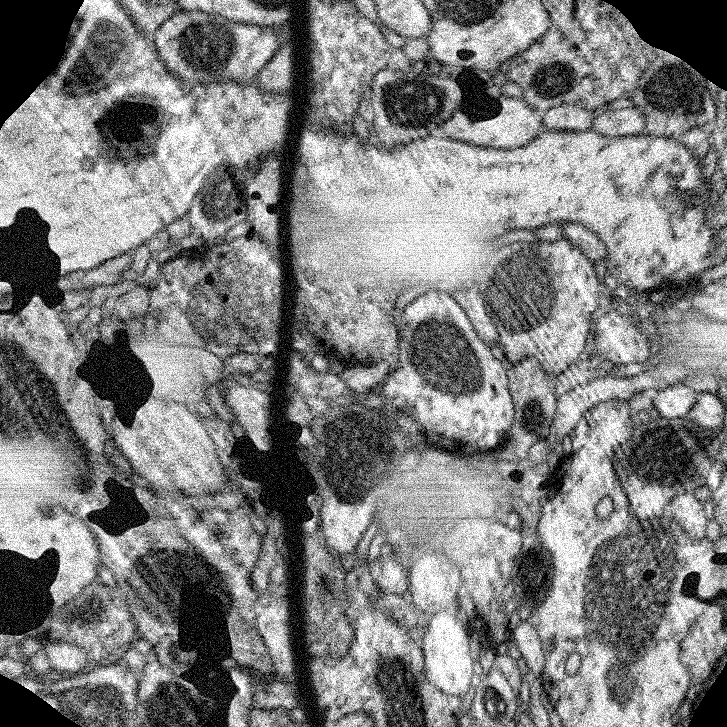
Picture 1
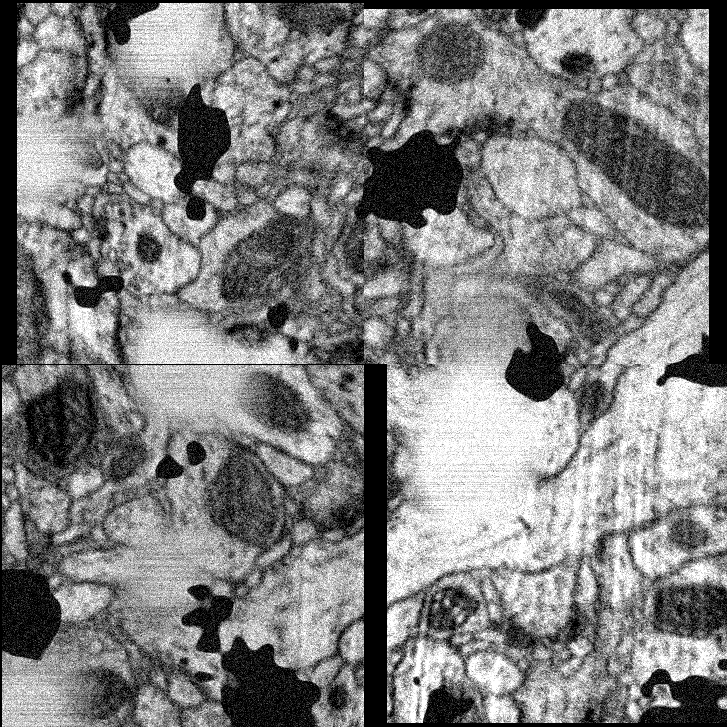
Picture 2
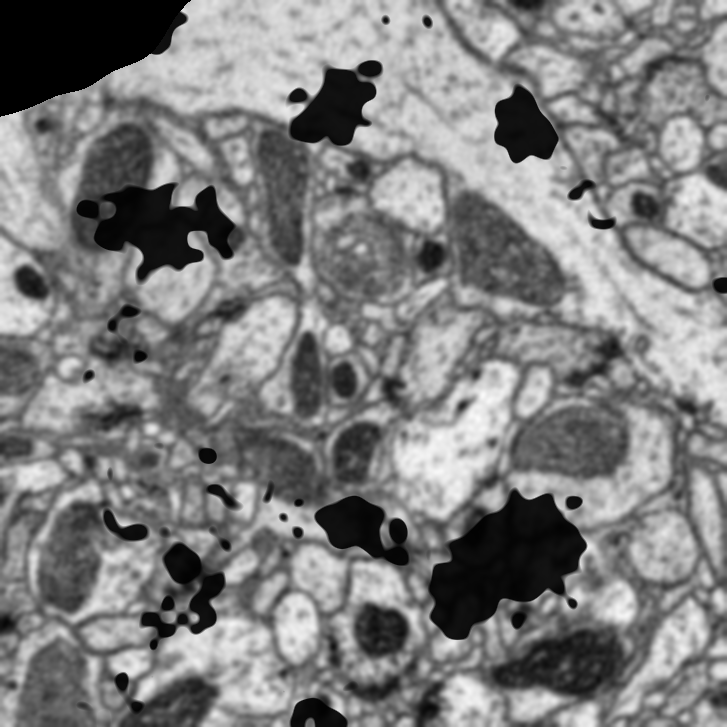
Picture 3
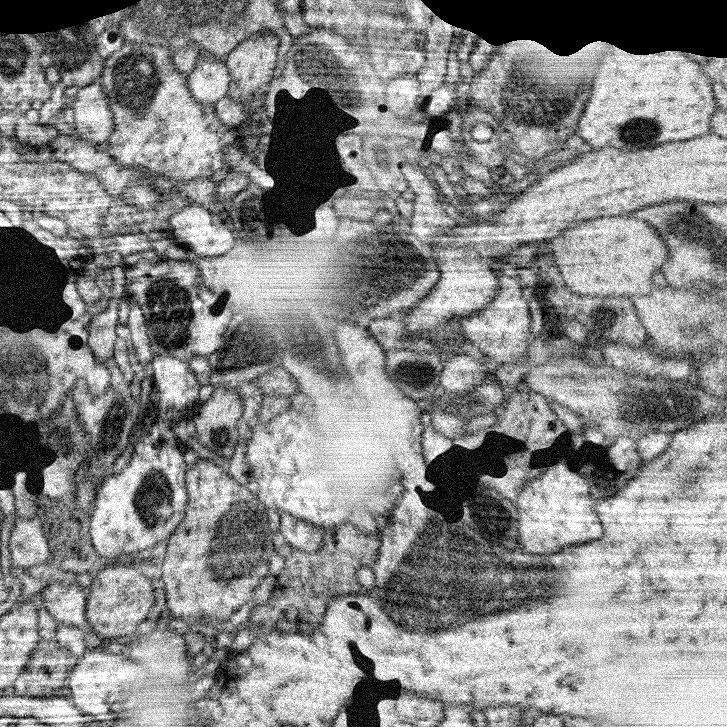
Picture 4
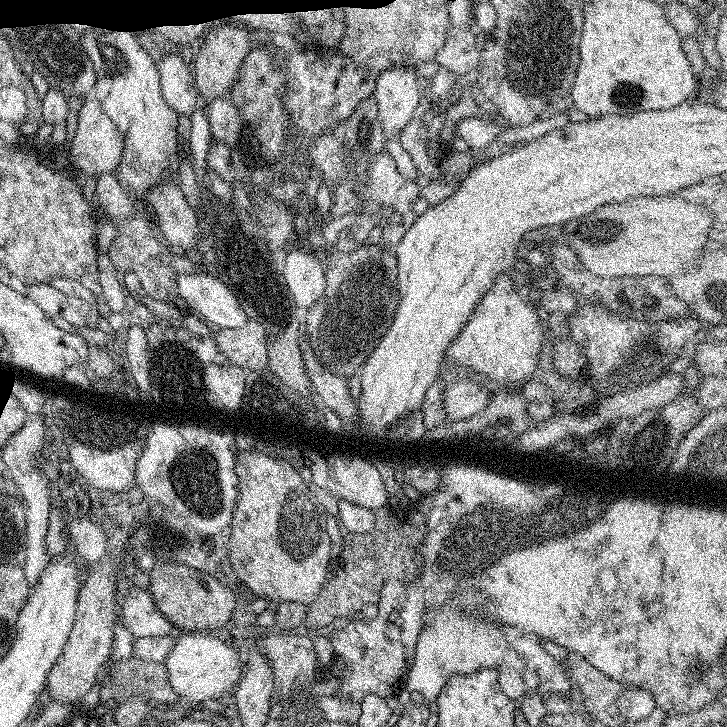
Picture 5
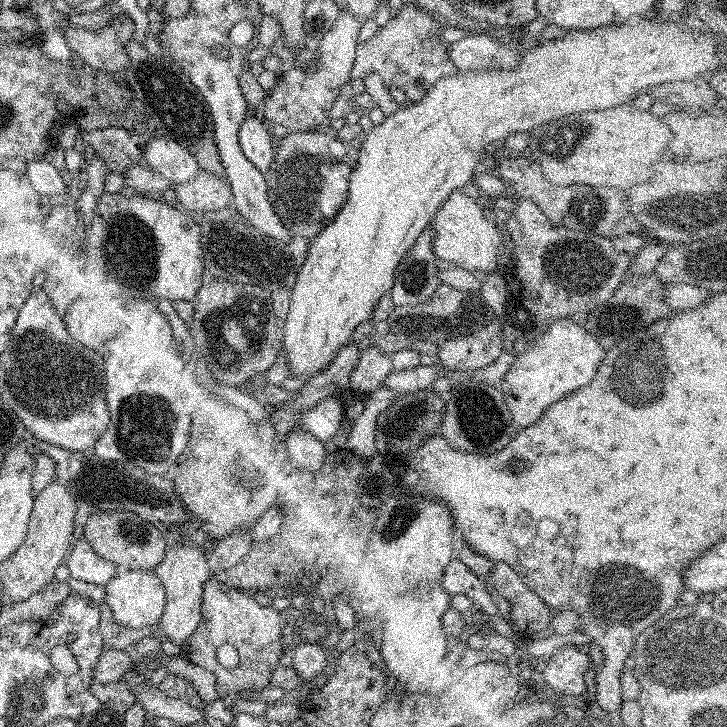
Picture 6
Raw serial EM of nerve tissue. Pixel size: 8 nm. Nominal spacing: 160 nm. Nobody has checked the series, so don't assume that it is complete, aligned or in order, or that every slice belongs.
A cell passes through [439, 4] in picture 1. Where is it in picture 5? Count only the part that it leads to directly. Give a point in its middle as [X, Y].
[475, 717]

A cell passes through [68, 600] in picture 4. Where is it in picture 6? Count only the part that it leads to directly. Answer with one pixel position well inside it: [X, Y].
[84, 565]

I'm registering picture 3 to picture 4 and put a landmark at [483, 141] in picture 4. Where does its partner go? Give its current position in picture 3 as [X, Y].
[71, 391]

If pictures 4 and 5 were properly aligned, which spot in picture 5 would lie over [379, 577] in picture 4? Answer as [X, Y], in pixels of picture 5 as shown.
[420, 544]

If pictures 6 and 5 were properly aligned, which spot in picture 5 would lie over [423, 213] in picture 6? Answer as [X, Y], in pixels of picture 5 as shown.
[457, 316]

